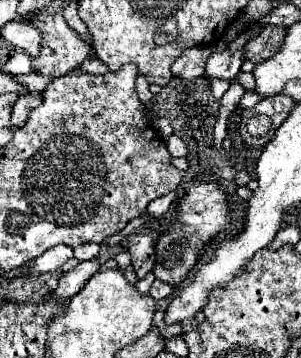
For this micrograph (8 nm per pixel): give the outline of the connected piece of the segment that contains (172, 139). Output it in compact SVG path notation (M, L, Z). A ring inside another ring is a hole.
M170 135L170 137L166 139L166 147L168 147L168 153L170 153L172 157L186 157L186 155L188 155L186 143L184 143L180 137L176 137L176 135Z

